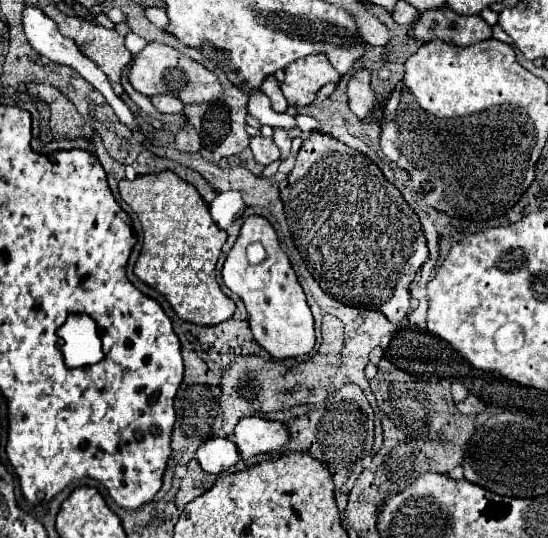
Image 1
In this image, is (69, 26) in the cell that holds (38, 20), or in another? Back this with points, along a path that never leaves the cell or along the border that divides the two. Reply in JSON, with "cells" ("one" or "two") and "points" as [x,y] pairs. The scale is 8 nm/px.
{"cells":"two","points":[[44,10],[46,15],[56,22],[60,33],[64,37],[73,39],[74,43],[80,48],[80,51],[100,69]]}

